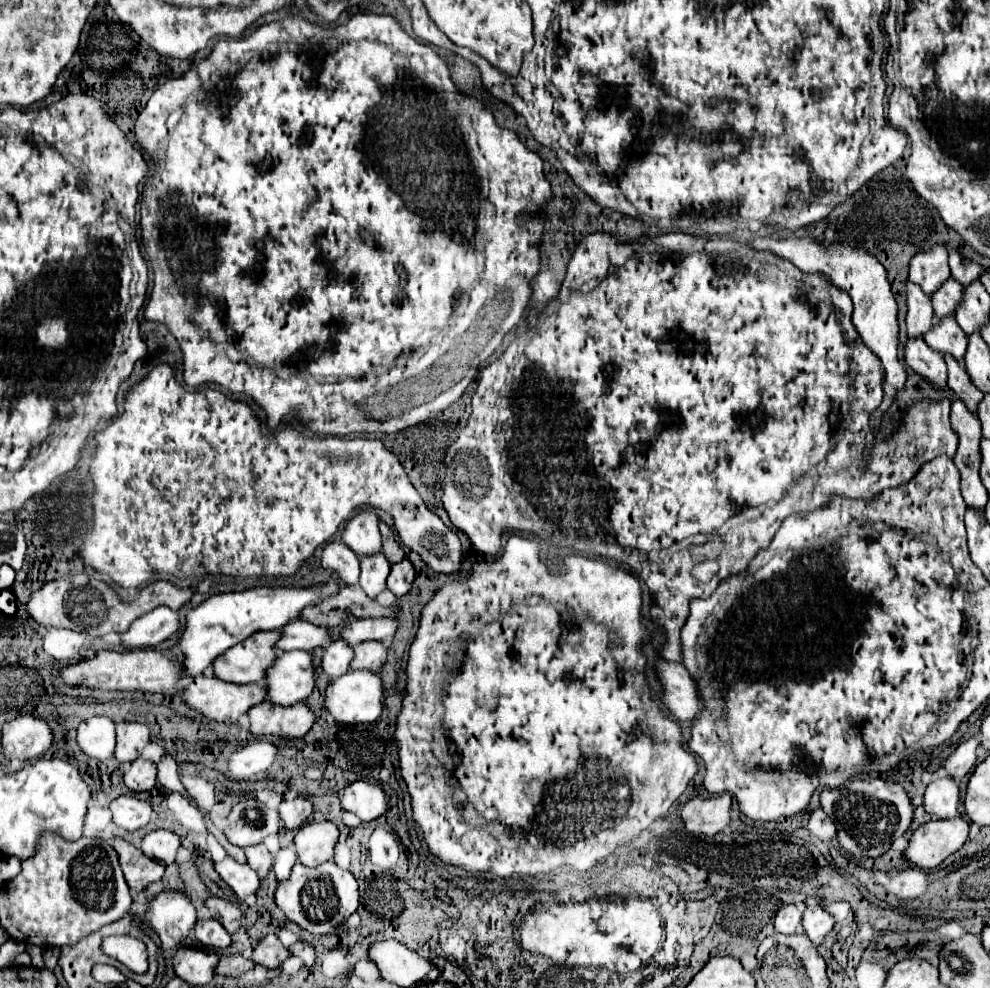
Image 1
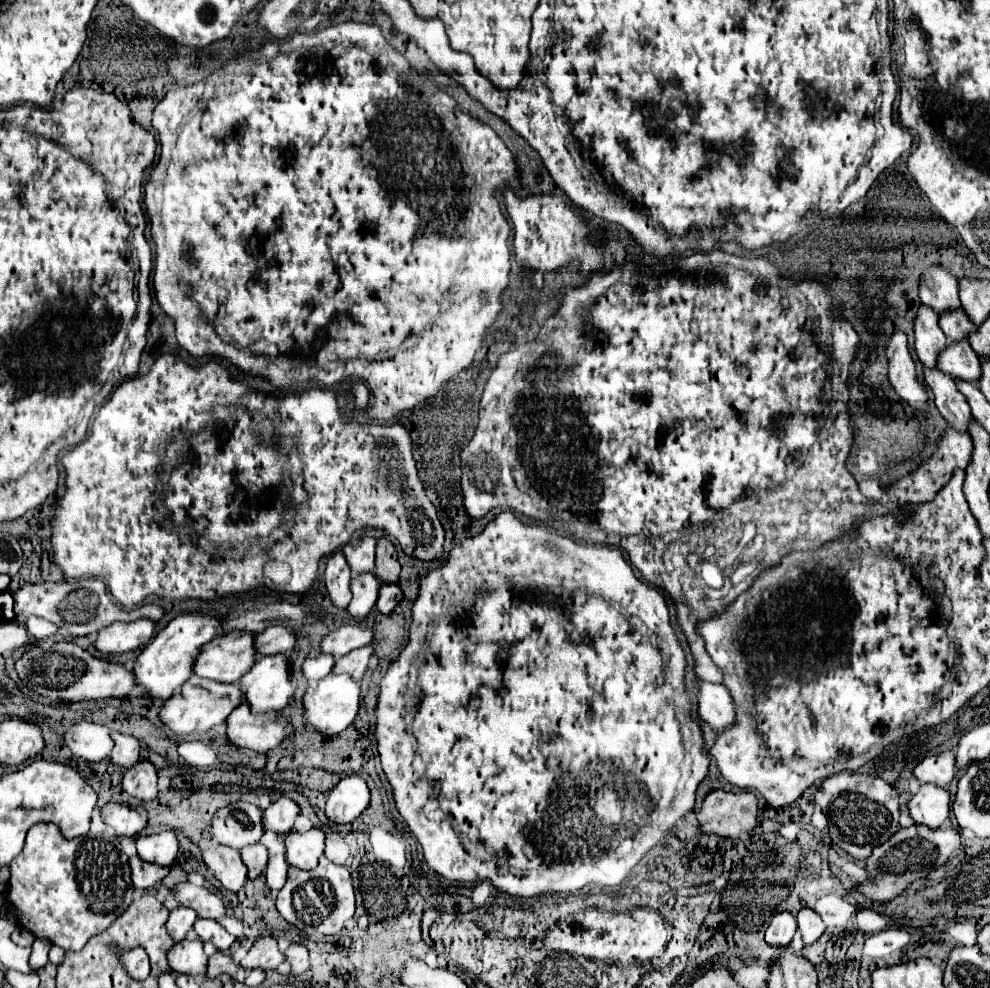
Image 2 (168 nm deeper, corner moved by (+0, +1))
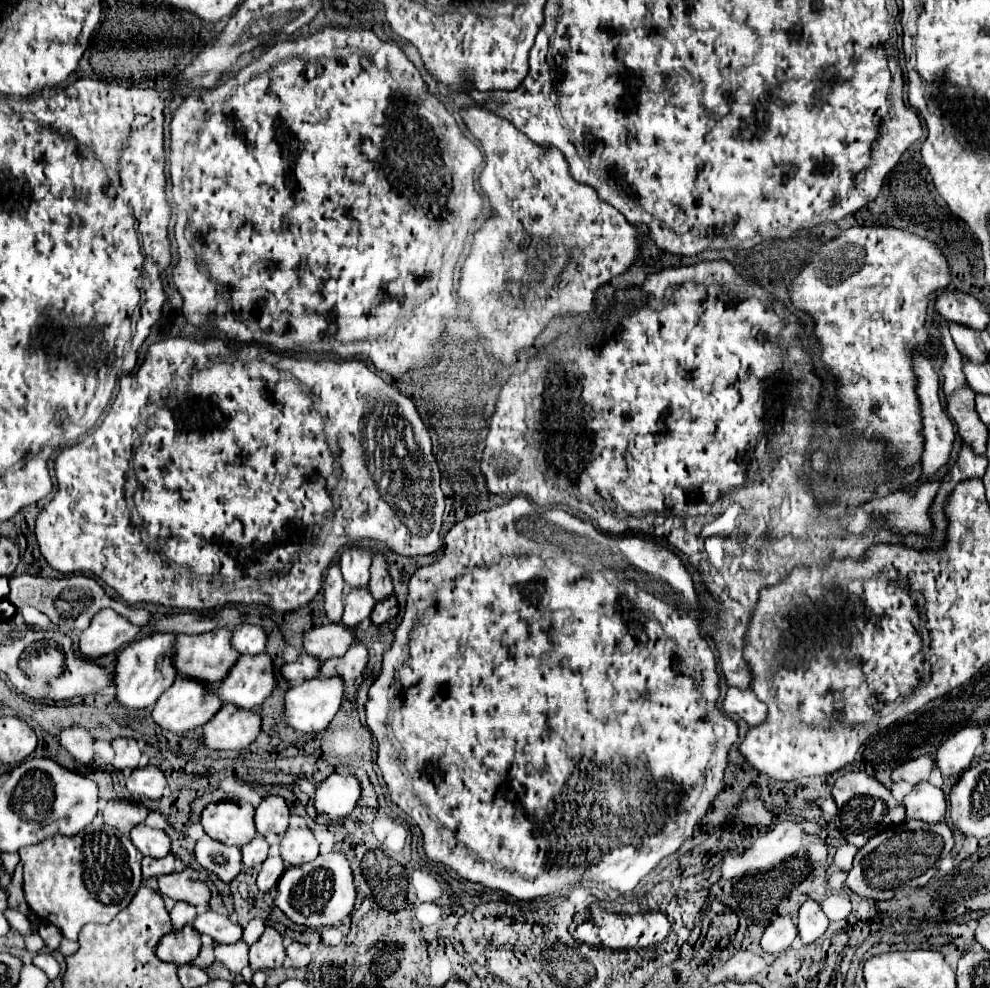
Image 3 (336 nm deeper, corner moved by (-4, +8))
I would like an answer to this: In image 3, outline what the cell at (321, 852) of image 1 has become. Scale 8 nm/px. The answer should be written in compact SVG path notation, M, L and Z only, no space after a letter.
M288 828L280 842L280 856L286 866L312 862L318 856L318 842L308 828Z

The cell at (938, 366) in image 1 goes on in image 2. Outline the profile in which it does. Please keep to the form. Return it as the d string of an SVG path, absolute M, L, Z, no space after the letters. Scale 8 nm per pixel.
M924 367L924 381L932 389L936 397L934 403L942 417L948 421L948 425L954 427L956 431L966 431L972 413L966 403L966 397L956 389L954 379L950 375L944 375L944 371L940 369L928 371L928 367Z

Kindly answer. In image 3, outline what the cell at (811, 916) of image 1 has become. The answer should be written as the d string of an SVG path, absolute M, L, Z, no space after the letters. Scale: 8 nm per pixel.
M806 900L798 914L798 936L802 944L812 944L818 940L828 928L828 918L822 912L820 904L814 900Z

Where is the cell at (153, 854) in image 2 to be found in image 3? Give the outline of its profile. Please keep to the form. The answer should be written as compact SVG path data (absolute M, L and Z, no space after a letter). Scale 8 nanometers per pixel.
M138 824L136 828L132 828L130 838L142 856L162 858L162 856L170 854L172 842L164 830L156 830L156 828L150 828L146 824Z

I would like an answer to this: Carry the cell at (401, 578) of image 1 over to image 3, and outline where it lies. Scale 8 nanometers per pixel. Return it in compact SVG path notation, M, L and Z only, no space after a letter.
M390 596L388 600L374 606L374 612L372 612L370 620L372 620L374 626L382 626L382 624L390 622L396 614L398 614L398 602L396 602L394 596Z

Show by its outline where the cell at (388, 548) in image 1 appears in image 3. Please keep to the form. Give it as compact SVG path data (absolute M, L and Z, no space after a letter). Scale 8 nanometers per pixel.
M374 554L372 566L370 566L370 582L368 590L376 602L386 600L392 594L392 580L388 574L388 564L382 558L382 554Z

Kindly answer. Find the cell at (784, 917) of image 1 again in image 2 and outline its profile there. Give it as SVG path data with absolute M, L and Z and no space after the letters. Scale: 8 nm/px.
M790 911L778 913L778 915L774 915L774 919L770 921L770 925L766 929L766 941L770 945L786 945L792 941L796 927L798 927L796 919Z

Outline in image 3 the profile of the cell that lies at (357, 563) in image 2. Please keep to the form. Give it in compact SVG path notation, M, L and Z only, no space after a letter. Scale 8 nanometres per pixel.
M346 548L340 556L340 572L344 576L344 584L348 588L364 588L368 584L368 568L372 562L372 554L360 548Z

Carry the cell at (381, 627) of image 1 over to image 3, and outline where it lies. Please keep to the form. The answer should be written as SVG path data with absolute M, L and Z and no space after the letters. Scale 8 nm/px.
M326 624L320 628L312 628L304 634L306 654L318 658L320 662L330 658L342 658L352 642L352 630L346 630L342 624Z

